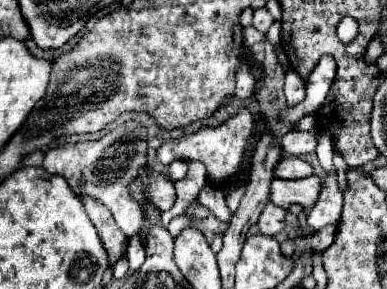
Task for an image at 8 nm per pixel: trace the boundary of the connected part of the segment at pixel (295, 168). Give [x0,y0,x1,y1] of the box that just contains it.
[277,157,313,179]

